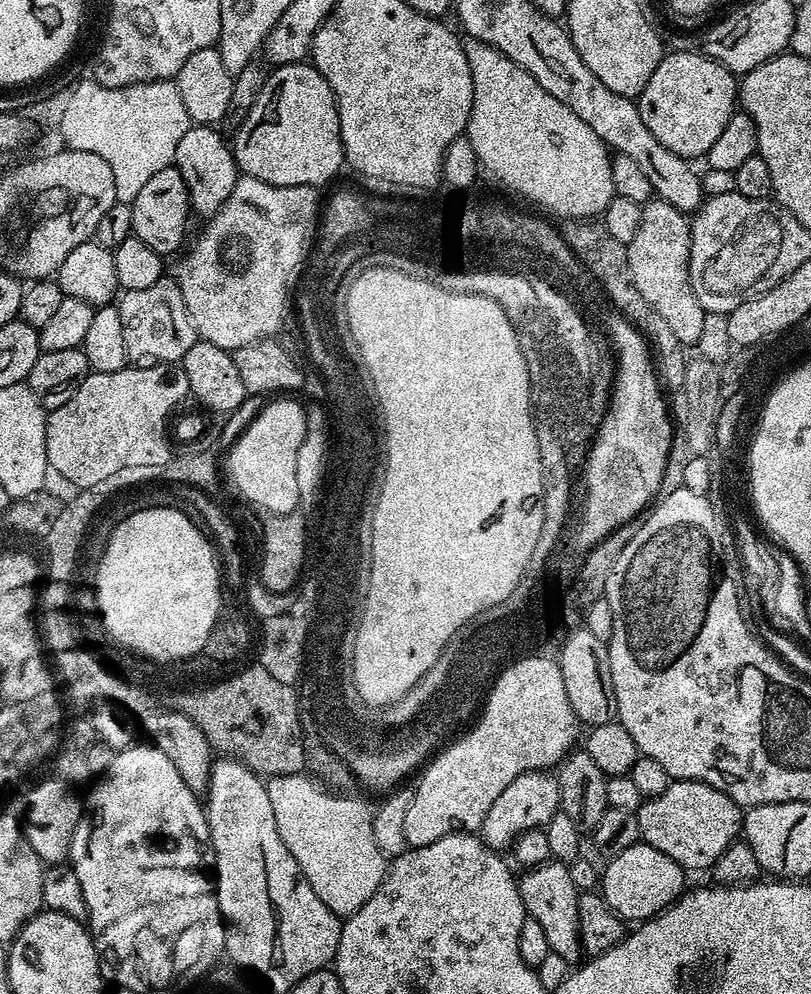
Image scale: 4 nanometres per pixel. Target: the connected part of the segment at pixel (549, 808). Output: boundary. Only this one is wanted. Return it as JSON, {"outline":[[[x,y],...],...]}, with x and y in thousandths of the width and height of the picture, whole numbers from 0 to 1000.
{"outline":[[[679,776],[650,777],[639,779],[619,799],[614,799],[614,807],[604,811],[604,819],[591,833],[591,840],[598,849],[613,855],[630,854],[631,850],[644,840],[660,833],[674,833],[678,823],[691,816],[691,788]]]}

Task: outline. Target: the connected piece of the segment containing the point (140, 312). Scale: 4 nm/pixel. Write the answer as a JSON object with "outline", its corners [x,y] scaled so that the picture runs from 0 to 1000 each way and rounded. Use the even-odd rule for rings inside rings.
{"outline":[[[199,280],[181,292],[160,292],[147,299],[145,309],[150,316],[150,336],[155,343],[155,356],[164,367],[184,370],[191,366],[216,367],[226,363],[229,352],[243,344],[242,329],[237,327],[222,287],[212,280]]]}

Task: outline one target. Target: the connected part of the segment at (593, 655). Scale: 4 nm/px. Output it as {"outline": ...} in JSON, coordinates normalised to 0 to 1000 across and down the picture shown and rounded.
{"outline":[[[719,630],[711,631],[711,636],[705,636],[695,644],[691,652],[688,667],[693,674],[693,686],[698,689],[698,702],[703,702],[703,710],[708,714],[711,725],[716,729],[753,728],[760,715],[760,703],[757,702],[757,686],[752,686],[752,658],[746,645],[732,642],[727,634]]]}

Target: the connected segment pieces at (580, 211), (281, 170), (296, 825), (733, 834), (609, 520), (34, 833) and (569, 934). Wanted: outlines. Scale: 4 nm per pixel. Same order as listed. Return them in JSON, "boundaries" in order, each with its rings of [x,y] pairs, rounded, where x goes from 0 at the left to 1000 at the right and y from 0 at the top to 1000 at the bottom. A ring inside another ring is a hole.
{"boundaries":[[[[582,40],[576,45],[580,74],[584,82],[584,103],[577,120],[576,138],[584,155],[591,161],[591,168],[613,177],[626,189],[633,189],[641,197],[667,205],[686,219],[698,217],[739,218],[755,202],[755,157],[750,146],[713,119],[683,95],[673,95],[644,66],[629,62],[624,54],[615,52],[609,46],[596,44],[593,40]]],[[[383,63],[348,64],[330,72],[330,81],[323,87],[314,103],[300,114],[291,142],[285,142],[291,168],[300,176],[312,177],[338,187],[382,187],[393,190],[404,185],[425,168],[424,148],[419,138],[419,124],[414,110],[414,97],[409,88]]],[[[375,779],[337,781],[329,791],[343,839],[348,839],[353,855],[363,859],[363,867],[367,867],[392,903],[420,924],[432,923],[451,911],[476,876],[475,859],[461,847],[460,814],[438,805],[438,800],[401,795]]],[[[829,785],[825,792],[811,802],[795,804],[794,809],[783,819],[787,823],[790,846],[806,851],[806,855],[816,855],[816,859],[831,863],[831,867],[836,867],[845,875],[877,874],[878,868],[908,846],[915,837],[912,810],[906,809],[895,799],[890,799],[890,795],[880,795],[880,791],[859,785]]],[[[771,318],[766,322],[755,322],[755,334],[760,334],[760,342],[764,342],[764,358],[769,358],[769,366],[764,366],[760,410],[755,410],[755,419],[750,419],[745,435],[740,435],[740,447],[735,447],[735,455],[730,455],[730,499],[725,499],[725,527],[720,527],[720,535],[715,535],[715,547],[731,547],[730,543],[735,543],[735,539],[747,542],[758,531],[781,526],[785,522],[783,519],[788,520],[799,511],[815,494],[814,486],[818,483],[820,486],[821,476],[825,474],[824,458],[829,455],[831,423],[826,418],[825,403],[821,400],[819,403],[819,398],[814,395],[816,386],[804,358],[799,355],[799,346],[793,342],[792,334]]],[[[73,783],[54,785],[30,797],[16,807],[14,816],[25,826],[32,847],[47,859],[51,867],[59,871],[74,871],[85,864],[86,847],[91,843],[91,835],[99,826],[101,816],[100,802],[94,802],[88,792]]],[[[679,864],[674,869],[666,869],[662,873],[647,876],[645,880],[646,882],[640,882],[639,888],[647,919],[668,932],[673,948],[678,948],[678,956],[688,960],[688,964],[698,964],[703,972],[714,971],[718,966],[713,928],[716,896],[708,891],[708,883],[703,883],[700,870]]]]}

